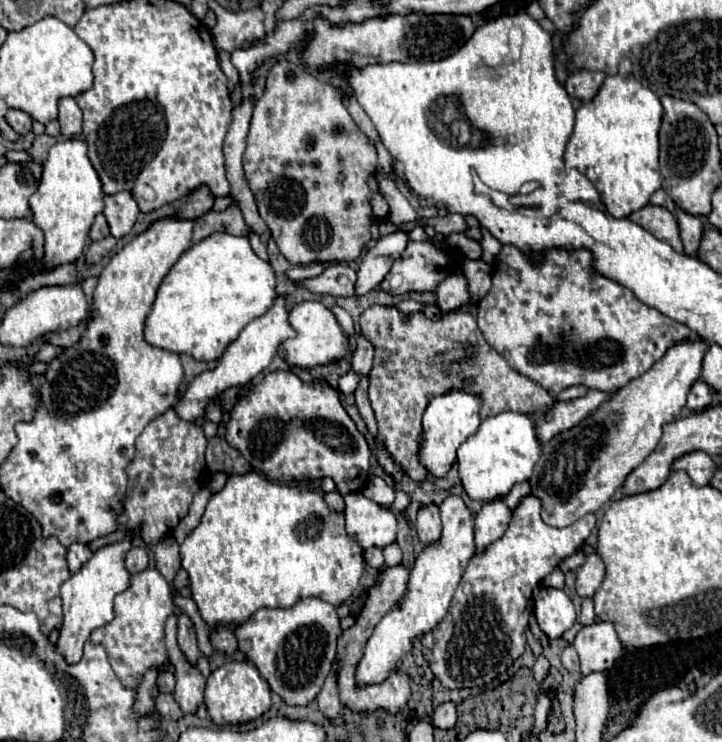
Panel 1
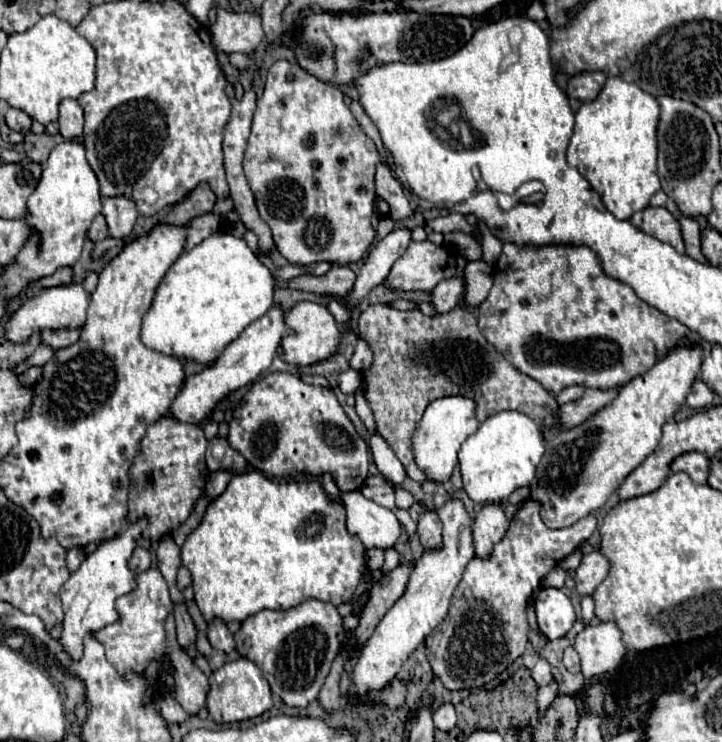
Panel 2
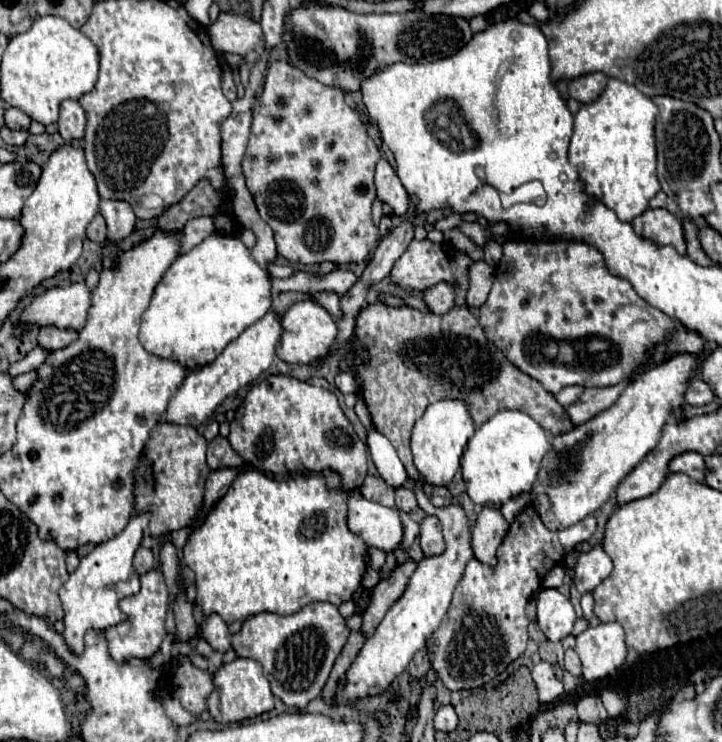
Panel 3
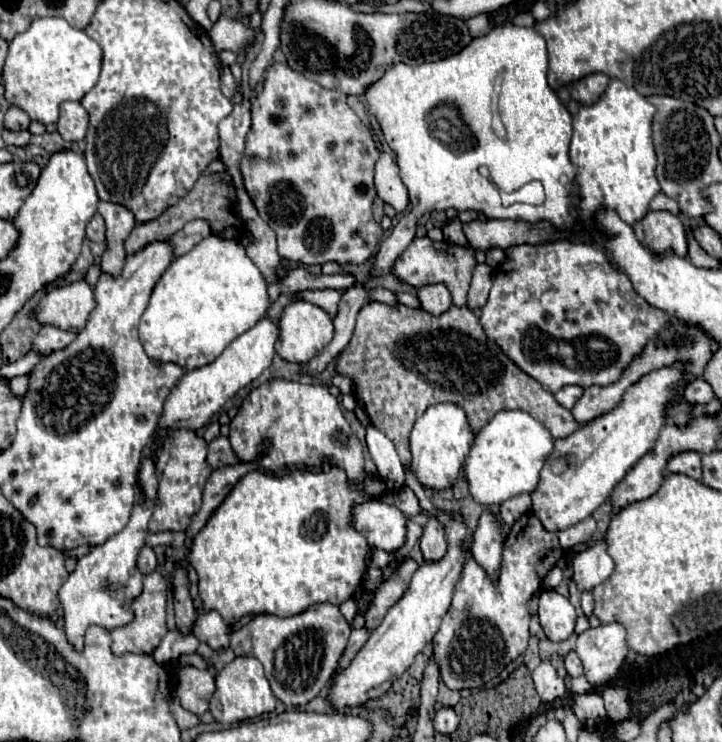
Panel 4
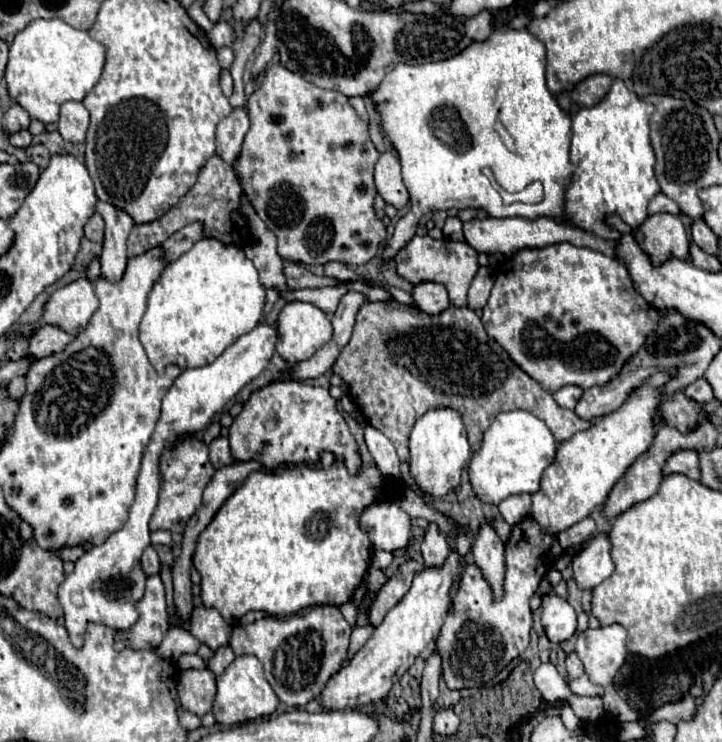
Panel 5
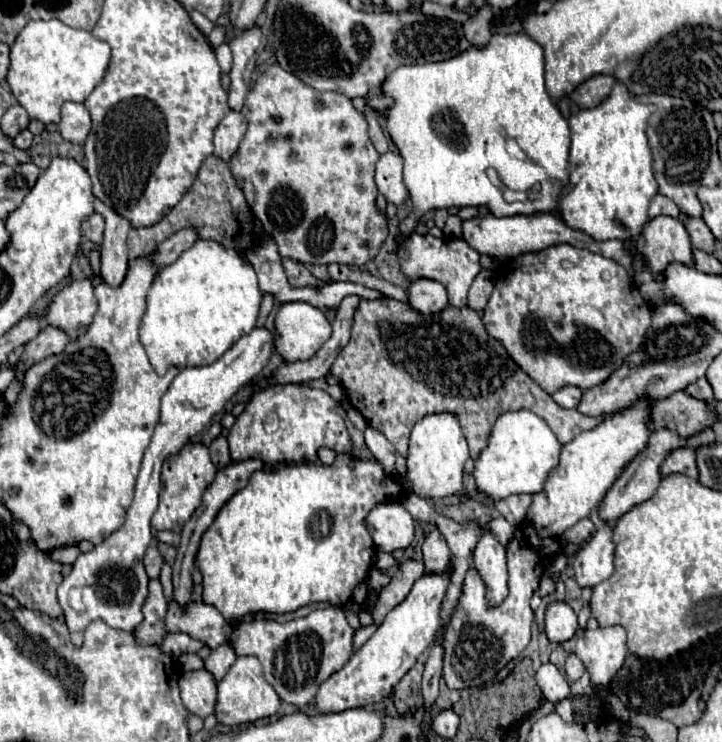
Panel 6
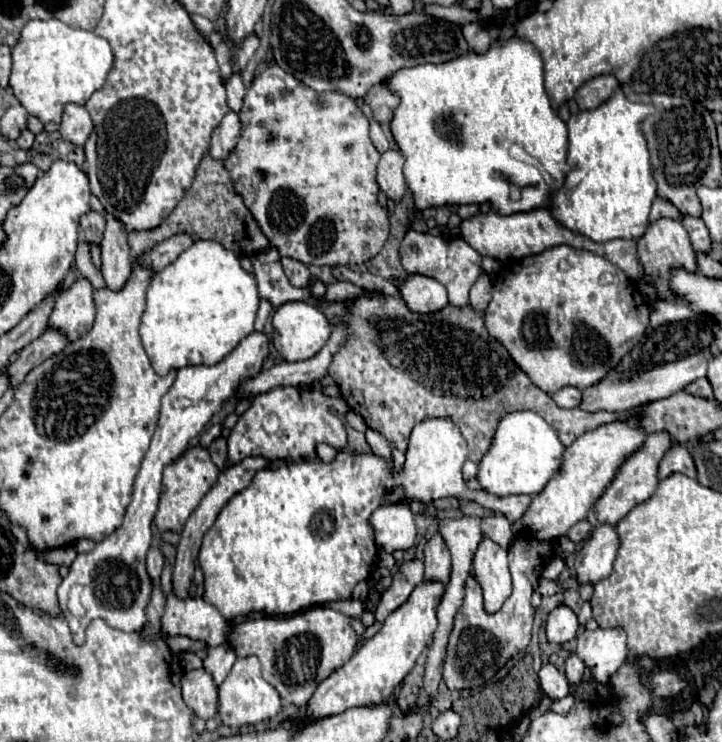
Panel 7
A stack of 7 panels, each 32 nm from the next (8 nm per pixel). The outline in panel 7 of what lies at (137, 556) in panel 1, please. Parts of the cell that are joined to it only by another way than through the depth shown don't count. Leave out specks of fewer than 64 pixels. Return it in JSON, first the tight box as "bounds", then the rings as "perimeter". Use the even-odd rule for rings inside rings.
{"bounds":[146,546,164,584],"perimeter":[[[152,546],[146,554],[146,570],[148,570],[148,576],[152,578],[152,582],[156,582],[156,584],[160,582],[162,566],[164,566],[164,556],[158,550],[158,546]]]}

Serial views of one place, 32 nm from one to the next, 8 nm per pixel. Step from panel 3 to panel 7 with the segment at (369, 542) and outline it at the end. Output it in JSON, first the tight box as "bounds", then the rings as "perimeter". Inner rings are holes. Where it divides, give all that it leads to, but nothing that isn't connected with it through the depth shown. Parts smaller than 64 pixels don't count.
{"bounds":[370,502,416,552],"perimeter":[[[402,502],[376,508],[370,516],[370,526],[378,548],[384,552],[408,550],[416,542],[414,514]]]}

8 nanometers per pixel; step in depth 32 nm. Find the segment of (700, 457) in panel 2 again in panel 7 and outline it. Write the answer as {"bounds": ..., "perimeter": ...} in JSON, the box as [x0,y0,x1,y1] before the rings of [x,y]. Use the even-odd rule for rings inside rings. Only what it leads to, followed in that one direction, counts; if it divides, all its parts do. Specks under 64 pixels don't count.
{"bounds":[658,446,696,480],"perimeter":[[[674,446],[666,452],[666,456],[662,458],[660,468],[658,468],[658,478],[664,480],[676,472],[682,472],[690,478],[696,478],[696,466],[692,460],[692,452],[686,446]]]}

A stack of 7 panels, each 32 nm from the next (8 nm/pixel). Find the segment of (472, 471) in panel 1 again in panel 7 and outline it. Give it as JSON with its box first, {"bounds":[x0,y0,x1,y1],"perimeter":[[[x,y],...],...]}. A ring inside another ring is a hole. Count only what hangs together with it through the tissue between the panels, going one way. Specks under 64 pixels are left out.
{"bounds":[478,410,564,496],"perimeter":[[[522,410],[510,412],[500,418],[492,444],[488,452],[478,462],[478,482],[482,490],[494,496],[512,496],[512,494],[538,494],[544,484],[552,478],[552,472],[560,468],[560,456],[564,446],[558,440],[558,434],[548,426],[548,422],[536,412]]]}

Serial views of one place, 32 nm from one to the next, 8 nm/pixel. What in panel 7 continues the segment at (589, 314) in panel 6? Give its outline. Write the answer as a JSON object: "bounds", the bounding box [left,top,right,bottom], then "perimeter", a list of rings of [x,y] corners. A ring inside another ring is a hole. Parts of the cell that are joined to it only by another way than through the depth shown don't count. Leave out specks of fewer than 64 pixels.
{"bounds":[484,244,648,394],"perimeter":[[[566,244],[546,248],[536,256],[524,256],[516,266],[502,270],[496,276],[492,300],[484,312],[488,334],[500,340],[512,360],[548,394],[554,394],[564,386],[586,390],[598,384],[642,340],[648,318],[648,304],[618,266],[598,254]]]}

